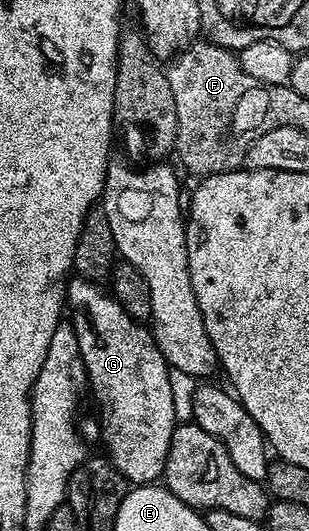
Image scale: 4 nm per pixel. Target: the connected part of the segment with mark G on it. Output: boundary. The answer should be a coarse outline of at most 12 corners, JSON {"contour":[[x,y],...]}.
{"contour":[[75,276],[65,302],[106,457],[155,484],[177,425],[155,335]]}

